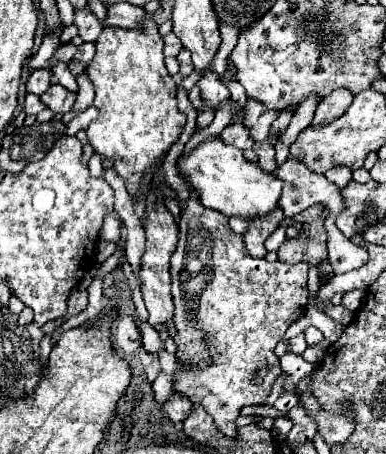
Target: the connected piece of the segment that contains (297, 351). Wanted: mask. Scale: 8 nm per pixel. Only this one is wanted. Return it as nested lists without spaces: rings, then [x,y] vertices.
[[[300,333],[297,336],[293,337],[288,341],[289,343],[289,353],[293,353],[295,355],[301,355],[305,349],[307,349],[307,343],[305,343],[305,335],[304,333]]]

